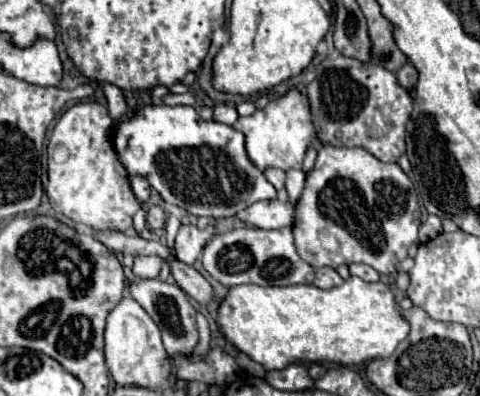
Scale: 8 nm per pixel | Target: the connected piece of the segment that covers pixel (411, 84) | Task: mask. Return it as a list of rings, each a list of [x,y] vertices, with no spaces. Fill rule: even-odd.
[[[407,62],[407,64],[397,72],[397,80],[399,80],[399,84],[401,84],[405,90],[409,90],[409,92],[415,90],[415,86],[417,86],[417,78],[419,78],[419,74],[417,74],[415,66],[411,66],[411,62]]]

